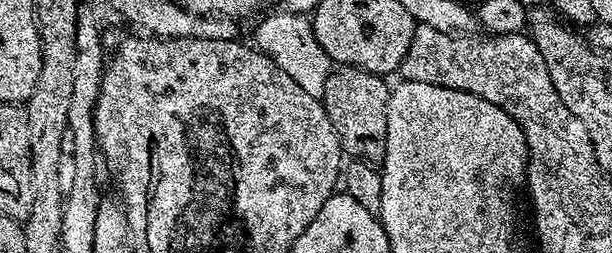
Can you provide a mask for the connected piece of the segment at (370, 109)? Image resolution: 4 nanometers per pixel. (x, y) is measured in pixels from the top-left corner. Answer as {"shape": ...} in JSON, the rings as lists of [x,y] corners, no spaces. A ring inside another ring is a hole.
{"shape":[[[346,65],[336,66],[329,77],[325,77],[321,102],[329,117],[329,125],[333,125],[333,133],[337,133],[344,156],[362,159],[372,165],[382,160],[387,136],[387,82],[386,78],[374,75],[372,71]]]}

